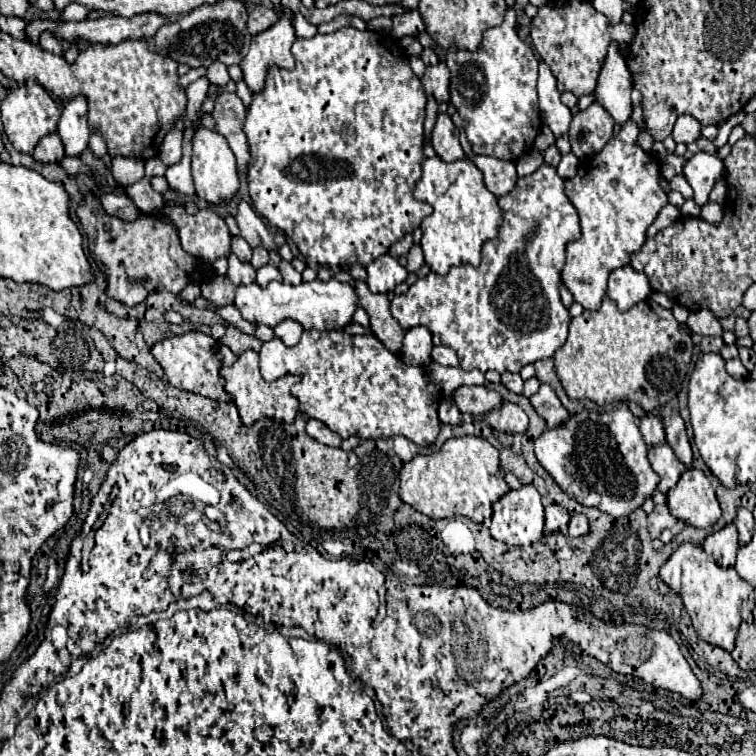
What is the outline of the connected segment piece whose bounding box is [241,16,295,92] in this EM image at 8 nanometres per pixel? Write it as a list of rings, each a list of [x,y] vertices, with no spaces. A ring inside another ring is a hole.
[[[281,16],[271,28],[251,38],[249,54],[241,62],[243,80],[247,82],[249,90],[257,92],[263,88],[265,70],[269,66],[293,68],[295,58],[291,54],[291,46],[295,42],[293,22]]]

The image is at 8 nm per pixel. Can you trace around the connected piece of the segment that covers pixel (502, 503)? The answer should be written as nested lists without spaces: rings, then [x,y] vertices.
[[[533,486],[509,490],[493,504],[491,536],[511,546],[527,546],[543,536],[541,494]]]

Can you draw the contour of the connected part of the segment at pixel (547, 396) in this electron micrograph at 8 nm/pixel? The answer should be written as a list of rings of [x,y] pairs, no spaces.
[[[541,384],[539,392],[533,394],[529,400],[531,400],[535,412],[547,422],[549,428],[553,428],[553,426],[561,424],[565,418],[569,418],[569,412],[559,402],[559,398],[555,396],[555,392],[549,384]]]

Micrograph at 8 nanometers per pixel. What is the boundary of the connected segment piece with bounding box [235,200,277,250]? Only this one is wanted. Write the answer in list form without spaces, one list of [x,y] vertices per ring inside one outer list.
[[[239,200],[237,208],[235,208],[235,222],[239,226],[241,236],[249,242],[249,246],[253,246],[253,248],[265,246],[267,250],[277,250],[274,238],[265,234],[265,230],[267,230],[265,222],[253,212],[253,208],[245,200]]]

